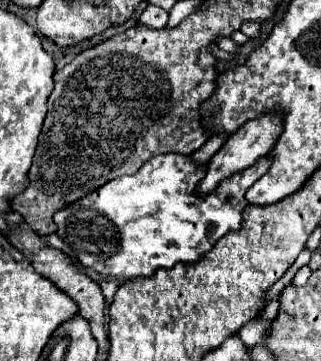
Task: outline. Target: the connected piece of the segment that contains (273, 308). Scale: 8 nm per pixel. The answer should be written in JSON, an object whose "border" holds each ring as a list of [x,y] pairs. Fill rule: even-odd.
{"border":[[[279,296],[274,297],[265,307],[263,313],[253,319],[253,321],[272,321],[278,314],[279,310]]]}

